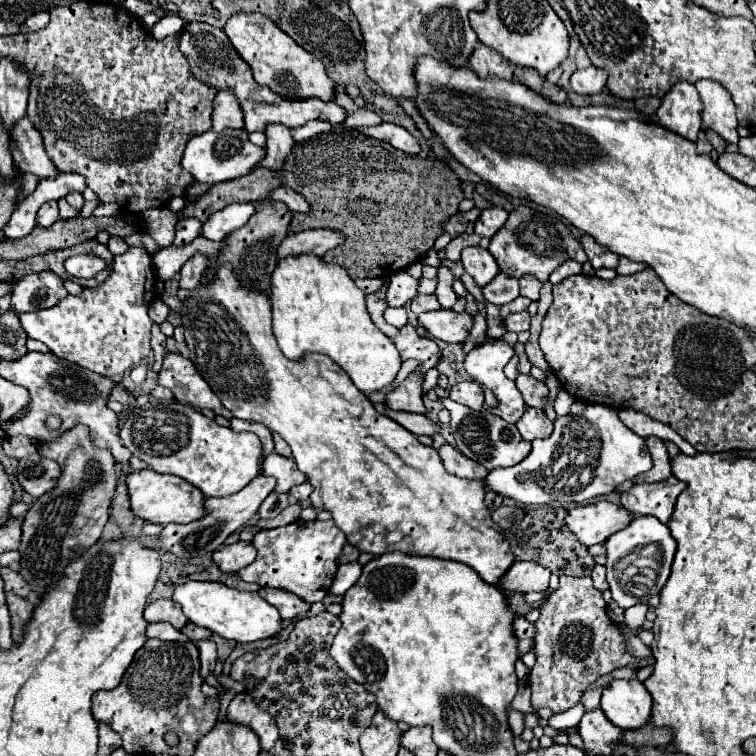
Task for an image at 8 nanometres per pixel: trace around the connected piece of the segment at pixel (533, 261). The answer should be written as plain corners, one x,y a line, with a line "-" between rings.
528,205
514,207
514,211
510,213
504,227
492,237
488,251
494,255
494,259
498,261
500,269
506,275
522,277
522,275
530,273
536,279
540,279
542,283
546,283
548,275
568,259
574,259
578,263
588,261
582,245
574,239
568,225
562,223
560,217
540,213

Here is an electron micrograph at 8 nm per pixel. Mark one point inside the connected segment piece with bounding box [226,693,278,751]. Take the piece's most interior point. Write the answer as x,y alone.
242,710

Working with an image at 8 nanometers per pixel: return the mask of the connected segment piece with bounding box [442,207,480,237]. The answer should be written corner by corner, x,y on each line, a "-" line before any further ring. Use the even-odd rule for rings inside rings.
474,207
472,211
468,211
468,213
456,213
456,215
452,215
446,223
442,223
442,229
444,229
444,233
448,233
450,237
460,235
462,231
474,233
474,221
476,221
478,215
480,215
480,211
478,211
476,207

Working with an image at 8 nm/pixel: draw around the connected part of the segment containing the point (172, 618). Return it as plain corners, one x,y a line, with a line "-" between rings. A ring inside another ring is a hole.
158,599
158,601
150,603
150,605
146,605
144,619
148,623
166,621
166,623
174,625
176,629
182,629
188,623
186,615
182,613
182,607
178,607
178,603
174,603
172,599

